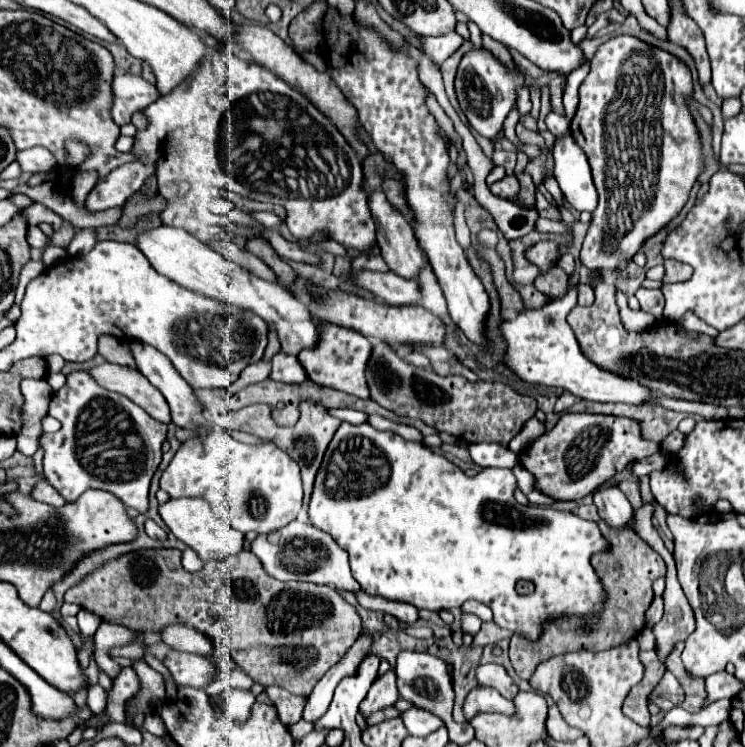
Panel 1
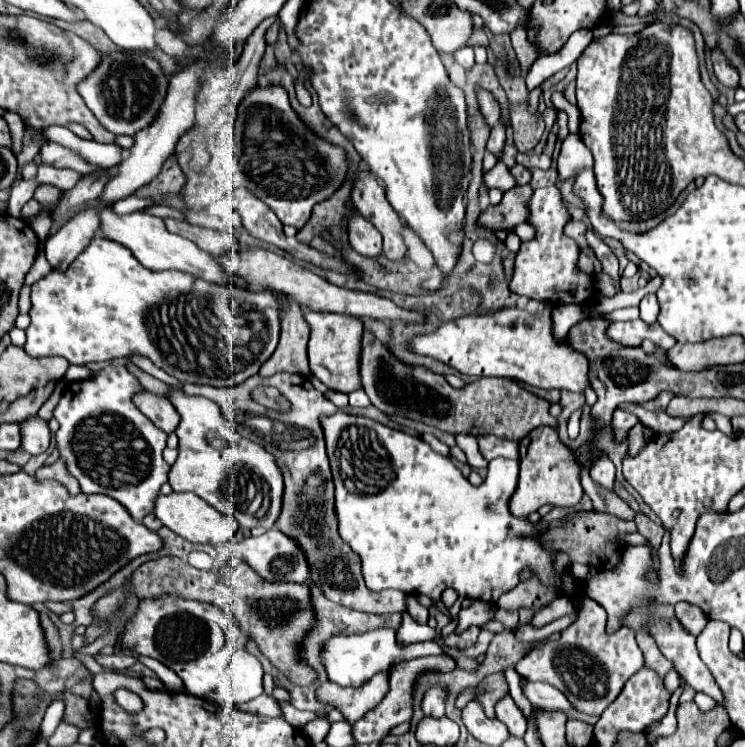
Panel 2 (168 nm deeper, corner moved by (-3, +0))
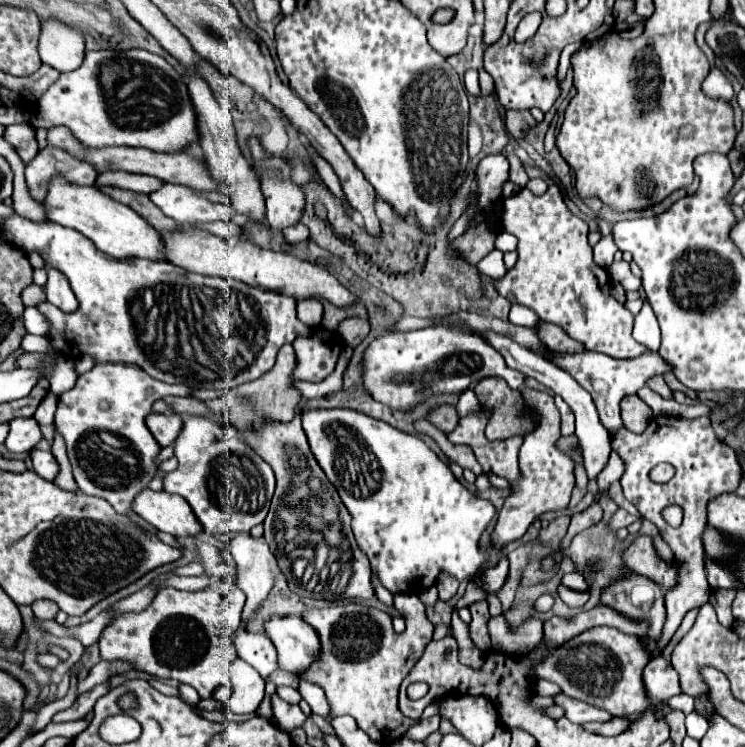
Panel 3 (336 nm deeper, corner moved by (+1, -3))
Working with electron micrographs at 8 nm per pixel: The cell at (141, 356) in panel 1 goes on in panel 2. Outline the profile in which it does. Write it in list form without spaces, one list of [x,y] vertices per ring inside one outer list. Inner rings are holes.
[[[172,388],[170,402],[182,416],[180,426],[176,428],[180,454],[168,474],[172,490],[194,492],[220,514],[234,518],[240,528],[272,528],[280,514],[280,498],[284,492],[284,480],[272,454],[260,444],[230,430],[222,422],[220,408],[214,402],[208,402],[208,398],[186,396],[182,388]]]

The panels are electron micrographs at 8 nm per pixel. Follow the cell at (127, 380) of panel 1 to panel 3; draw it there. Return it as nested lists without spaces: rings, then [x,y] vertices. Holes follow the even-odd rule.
[[[150,413],[146,417],[146,427],[154,435],[154,439],[162,447],[166,447],[166,445],[174,443],[174,439],[178,437],[178,433],[182,429],[182,417],[176,413]]]

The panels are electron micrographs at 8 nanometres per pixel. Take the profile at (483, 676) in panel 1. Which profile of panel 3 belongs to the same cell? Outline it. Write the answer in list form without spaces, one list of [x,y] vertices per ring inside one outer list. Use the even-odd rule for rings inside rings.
[[[562,693],[558,695],[552,695],[554,699],[554,705],[560,705],[564,711],[566,711],[566,717],[574,723],[588,723],[588,721],[608,721],[612,719],[606,711],[598,709],[598,707],[592,707],[588,703],[582,703],[582,701],[576,701],[576,699],[570,699]]]

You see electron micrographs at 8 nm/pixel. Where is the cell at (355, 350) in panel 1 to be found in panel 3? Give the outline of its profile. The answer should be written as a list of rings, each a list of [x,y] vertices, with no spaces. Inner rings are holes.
[[[314,327],[312,333],[298,337],[294,343],[298,365],[294,377],[300,381],[320,383],[336,367],[336,361],[344,349],[344,341],[336,331]]]

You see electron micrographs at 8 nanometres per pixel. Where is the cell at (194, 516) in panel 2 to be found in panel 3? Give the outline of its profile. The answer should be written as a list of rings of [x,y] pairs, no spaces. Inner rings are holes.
[[[144,489],[134,499],[134,511],[156,529],[166,531],[174,537],[188,537],[188,535],[204,533],[200,521],[192,513],[192,507],[180,495]]]

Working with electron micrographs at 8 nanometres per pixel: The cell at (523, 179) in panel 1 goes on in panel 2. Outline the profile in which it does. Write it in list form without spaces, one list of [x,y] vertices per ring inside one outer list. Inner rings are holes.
[[[516,164],[511,169],[511,173],[515,177],[518,185],[528,184],[532,178],[530,171],[521,164]]]

